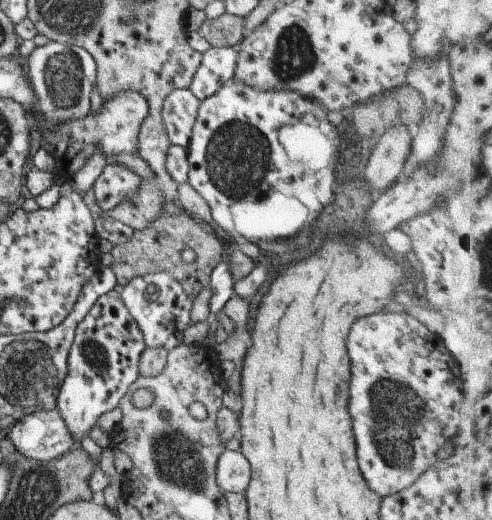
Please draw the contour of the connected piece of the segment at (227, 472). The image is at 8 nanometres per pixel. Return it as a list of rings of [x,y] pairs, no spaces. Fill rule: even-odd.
[[[224,450],[217,459],[216,479],[222,493],[244,493],[250,481],[250,463],[242,453]]]

